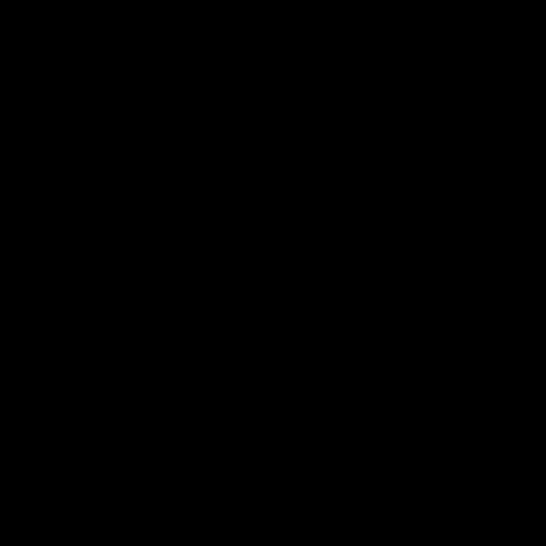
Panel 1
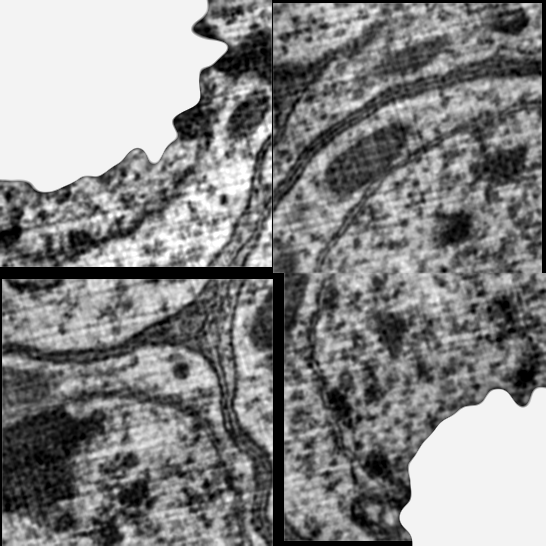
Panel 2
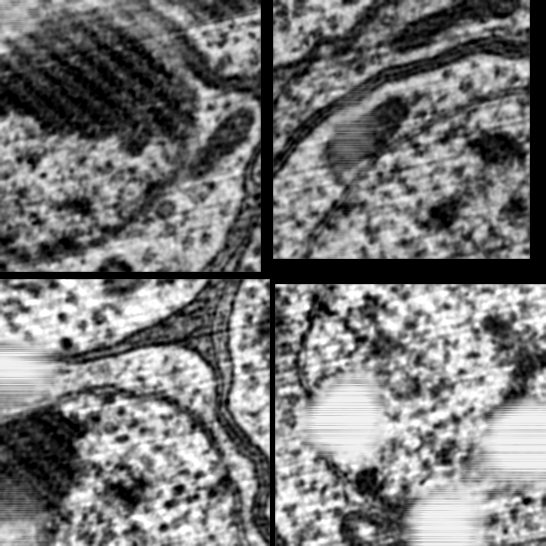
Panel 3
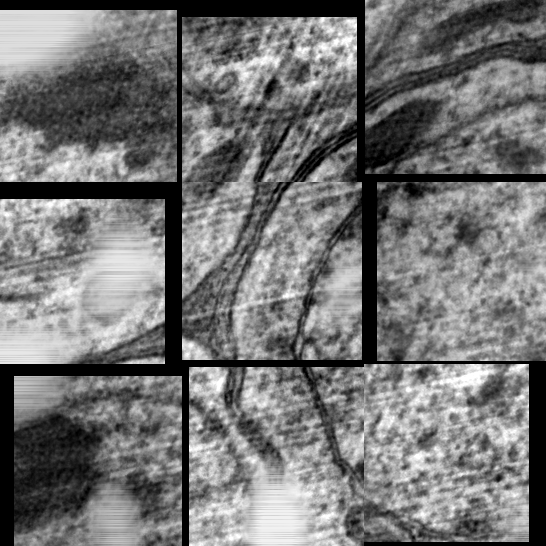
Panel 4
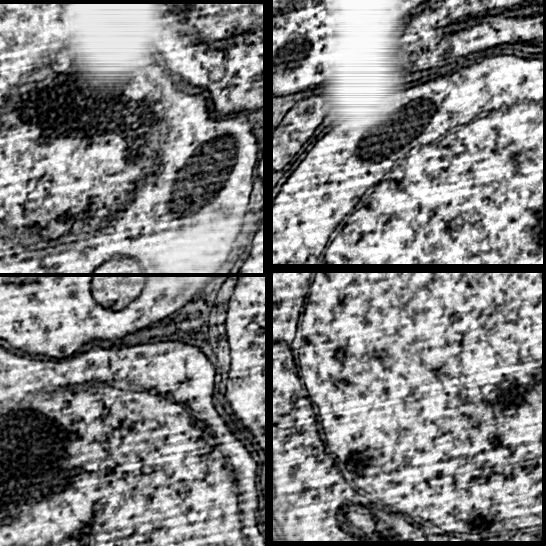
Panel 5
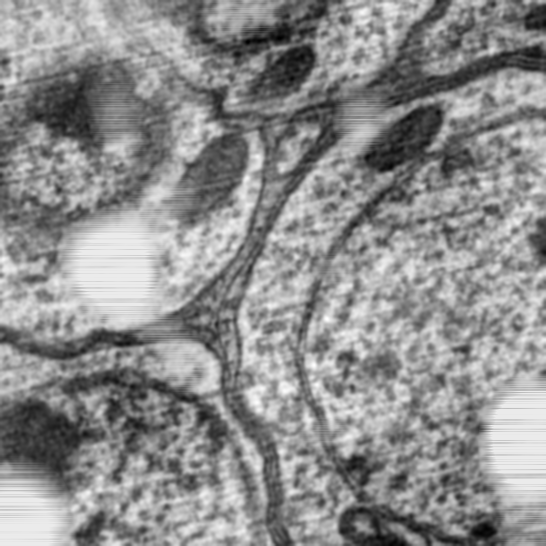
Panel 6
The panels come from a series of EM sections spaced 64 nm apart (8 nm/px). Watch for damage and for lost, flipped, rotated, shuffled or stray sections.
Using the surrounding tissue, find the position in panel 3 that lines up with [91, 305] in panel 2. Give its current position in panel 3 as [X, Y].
[87, 305]

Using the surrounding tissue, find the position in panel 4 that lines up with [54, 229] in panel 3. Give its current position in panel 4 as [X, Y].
[48, 247]

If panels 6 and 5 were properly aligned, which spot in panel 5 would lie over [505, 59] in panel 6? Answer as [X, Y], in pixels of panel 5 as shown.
[502, 49]

